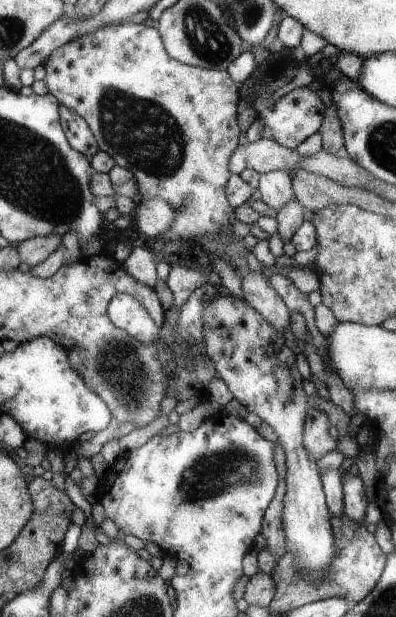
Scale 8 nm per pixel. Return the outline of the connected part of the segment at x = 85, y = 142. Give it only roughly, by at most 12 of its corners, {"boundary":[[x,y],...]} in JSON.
{"boundary":[[60,104],[68,144],[88,160],[99,151],[88,124]]}

